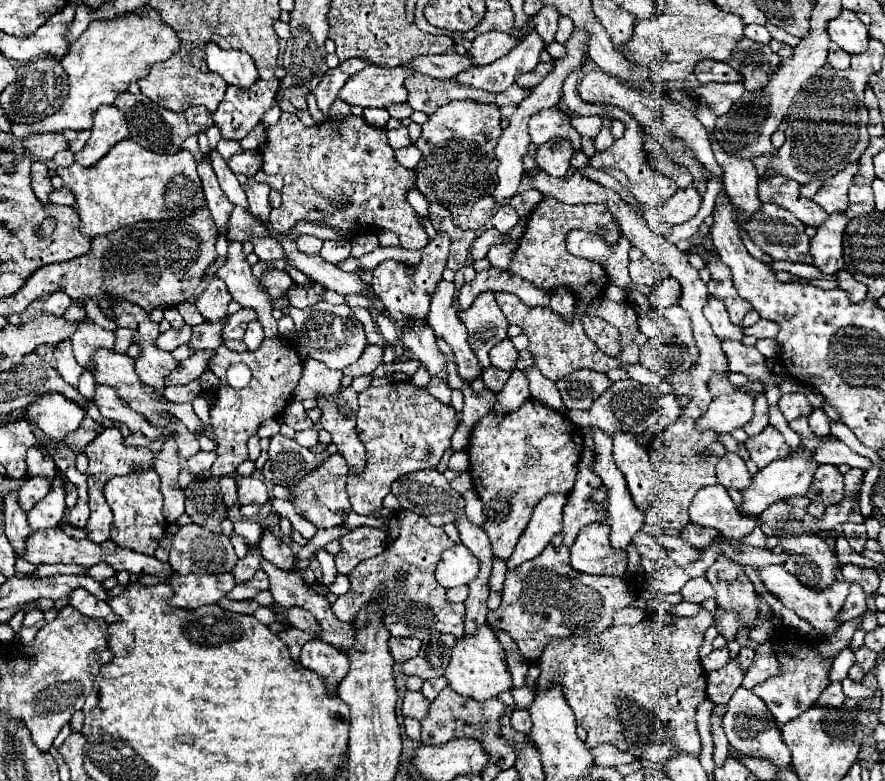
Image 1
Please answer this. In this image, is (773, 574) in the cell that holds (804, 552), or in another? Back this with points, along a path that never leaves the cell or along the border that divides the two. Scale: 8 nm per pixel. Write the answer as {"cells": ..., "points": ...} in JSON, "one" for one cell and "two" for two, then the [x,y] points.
{"cells":"two","points":[[783,565],[784,569],[789,571],[794,577],[797,577],[800,583],[812,589],[829,588],[836,580]]}

